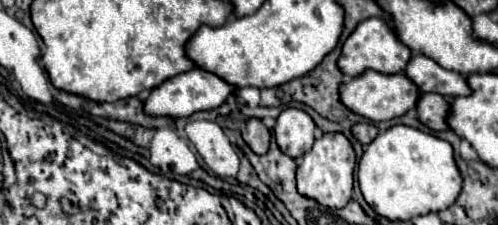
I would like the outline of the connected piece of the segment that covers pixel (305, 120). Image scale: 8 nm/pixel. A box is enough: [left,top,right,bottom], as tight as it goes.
[273,107,313,159]

